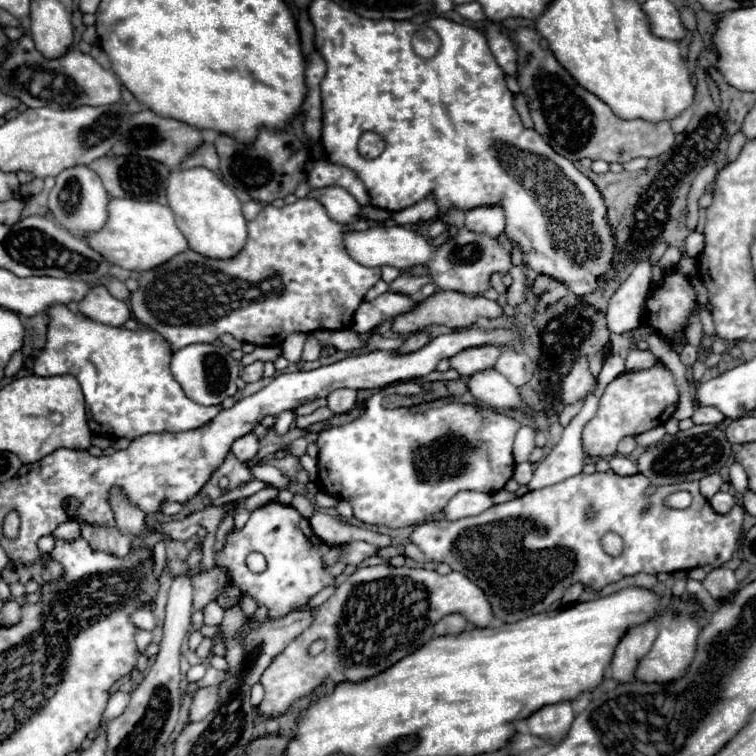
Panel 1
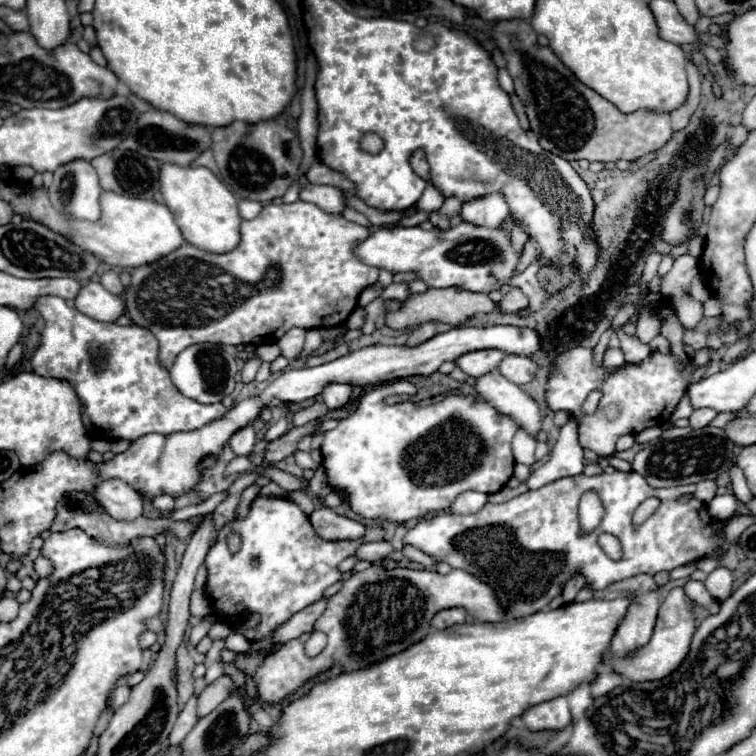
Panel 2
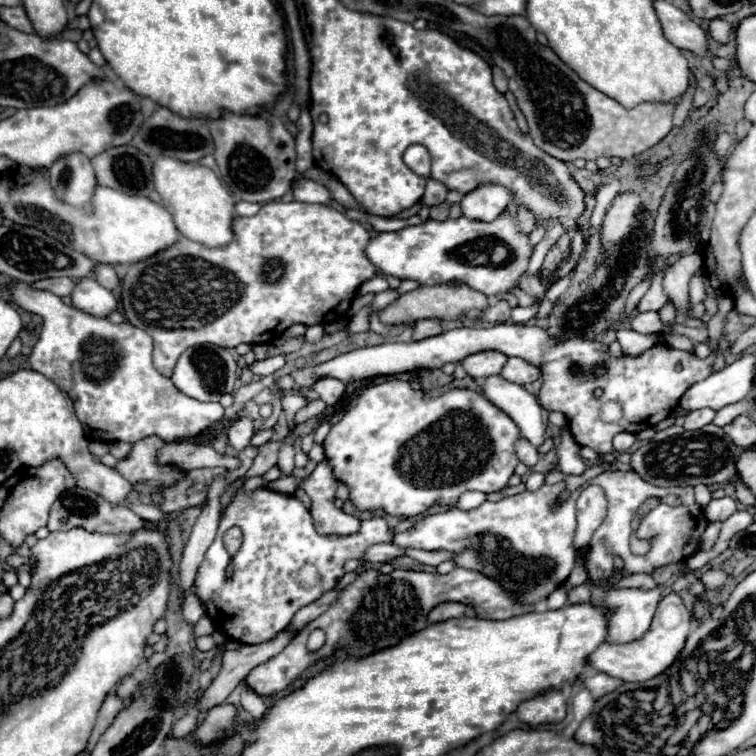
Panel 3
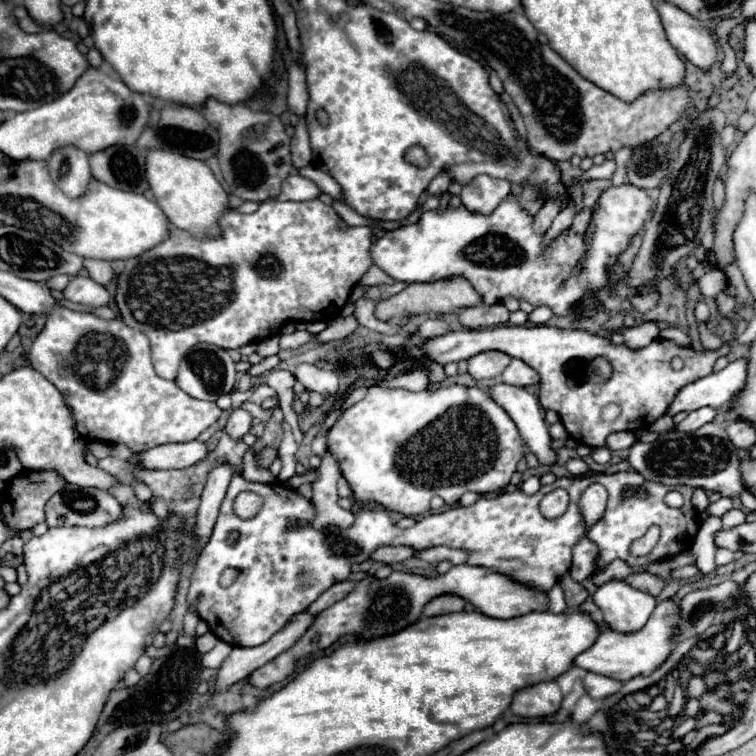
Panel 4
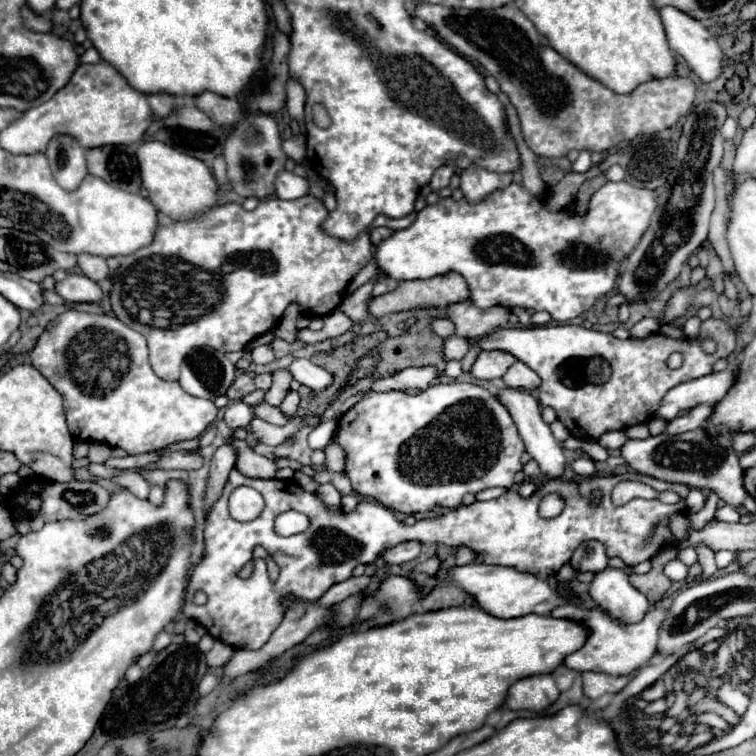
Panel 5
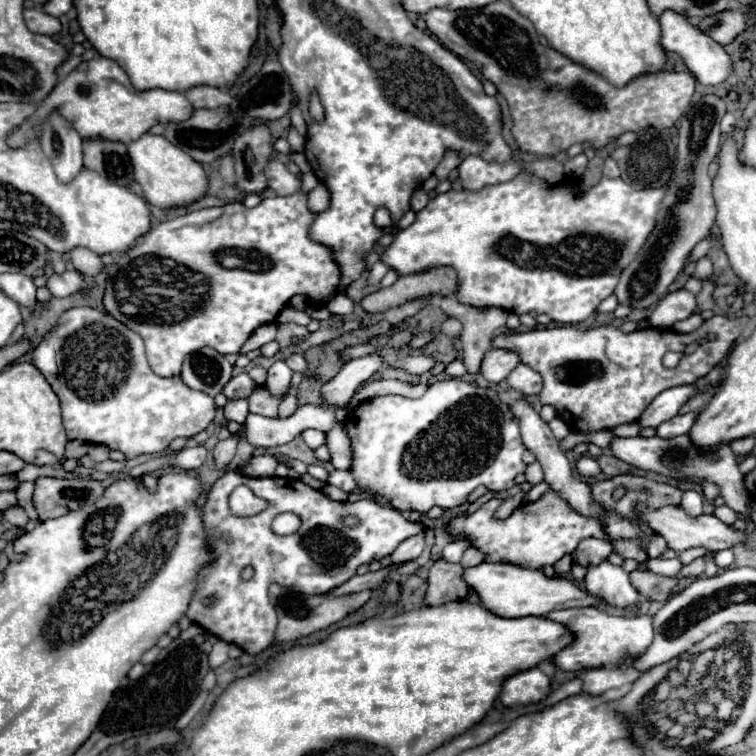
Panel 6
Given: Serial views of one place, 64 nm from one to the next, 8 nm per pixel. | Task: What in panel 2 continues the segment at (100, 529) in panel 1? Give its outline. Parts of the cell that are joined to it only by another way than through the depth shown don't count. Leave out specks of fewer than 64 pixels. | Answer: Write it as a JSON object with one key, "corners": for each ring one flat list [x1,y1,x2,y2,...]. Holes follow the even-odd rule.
{"corners":[[72,492,66,494,58,506,58,516,50,528,50,532,64,532,70,528,80,528,84,530,88,536,92,536,94,540,100,540,102,544,112,544,112,546,128,546,132,540,136,540,138,536,158,536,162,532,168,532,174,538,190,538,192,532,196,530,196,522,190,520,170,520,170,518,160,518,160,520,146,520,144,516,134,520,134,522,118,522,114,520,106,510,100,508,98,502,92,500,90,494,82,494,82,492]]}

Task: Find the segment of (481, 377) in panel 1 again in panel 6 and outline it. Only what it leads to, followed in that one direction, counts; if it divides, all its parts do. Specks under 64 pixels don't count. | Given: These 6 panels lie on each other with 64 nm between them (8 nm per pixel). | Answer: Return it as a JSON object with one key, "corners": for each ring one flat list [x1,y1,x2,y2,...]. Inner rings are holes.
{"corners":[[518,398,514,402,510,402,510,408,512,408,512,416,516,416,518,424,520,424,520,434,522,434,522,442,524,446,536,456,536,460,540,462,542,470,544,470,544,480,548,482,550,488,554,488,562,498,566,498,570,502,570,506,574,510,578,510,580,514,586,514,586,516,598,516,602,514,604,510,600,506,596,506,590,498,590,488,586,482,580,482,572,476,572,466,566,458,566,452,560,448,558,440,554,438,550,426,538,416,538,412,534,410,534,406,526,400,526,398]]}

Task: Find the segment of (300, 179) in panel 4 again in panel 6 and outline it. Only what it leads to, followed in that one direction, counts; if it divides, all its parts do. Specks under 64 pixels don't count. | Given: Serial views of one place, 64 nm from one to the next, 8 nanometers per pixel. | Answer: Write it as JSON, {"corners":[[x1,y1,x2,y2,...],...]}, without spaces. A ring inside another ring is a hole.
{"corners":[[272,160,268,164,266,178,268,178,268,186,278,196,292,196,292,194,302,190,302,180,296,174,288,172,288,168,282,162,278,162,278,160]]}

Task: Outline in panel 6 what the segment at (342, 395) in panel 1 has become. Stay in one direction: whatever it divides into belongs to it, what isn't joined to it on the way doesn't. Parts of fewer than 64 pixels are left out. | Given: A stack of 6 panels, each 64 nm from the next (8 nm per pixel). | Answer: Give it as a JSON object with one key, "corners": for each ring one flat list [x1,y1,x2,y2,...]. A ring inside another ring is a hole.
{"corners":[[292,354,286,364,290,366,292,372,298,372,298,374,306,374,308,372,308,362,304,360,304,356,298,356,298,354]]}

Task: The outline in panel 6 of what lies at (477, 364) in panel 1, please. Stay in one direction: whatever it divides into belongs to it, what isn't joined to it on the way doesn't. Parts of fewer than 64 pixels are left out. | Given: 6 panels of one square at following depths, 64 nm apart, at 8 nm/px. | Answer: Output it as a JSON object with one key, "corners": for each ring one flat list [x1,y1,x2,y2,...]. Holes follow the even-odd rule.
{"corners":[[492,348,492,350,488,350,484,354,484,360,480,364,480,374,488,382,498,384,498,382,502,382,516,368,518,362,520,362,520,358,514,352]]}

